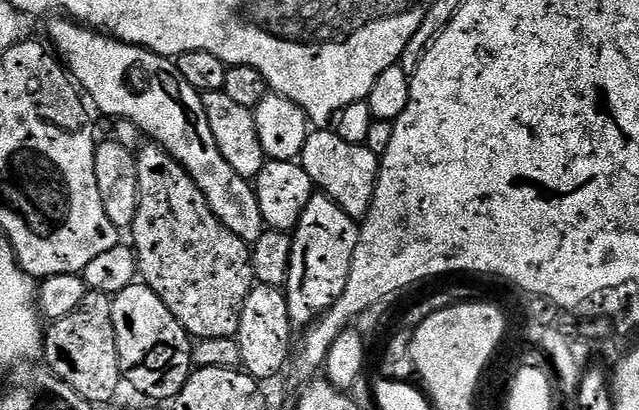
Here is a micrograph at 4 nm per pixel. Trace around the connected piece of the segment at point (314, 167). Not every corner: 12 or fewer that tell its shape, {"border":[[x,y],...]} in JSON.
{"border":[[320,127],[298,164],[323,196],[368,216],[380,157]]}

